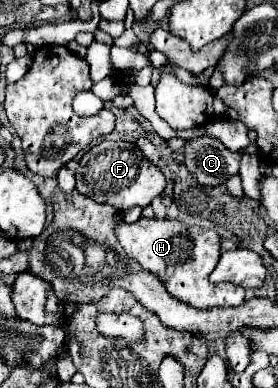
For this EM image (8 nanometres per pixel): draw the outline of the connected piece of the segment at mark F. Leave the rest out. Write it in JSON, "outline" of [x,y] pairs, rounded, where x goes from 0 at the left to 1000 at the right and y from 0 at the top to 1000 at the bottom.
{"outline":[[[360,366],[288,407],[273,438],[273,485],[338,521],[403,526],[424,541],[468,531],[532,531],[547,510],[576,505],[597,479],[590,448],[540,423],[518,397],[468,366]]]}

